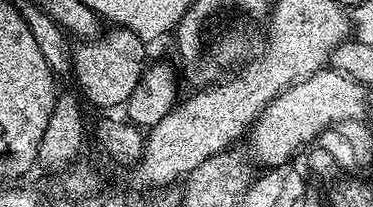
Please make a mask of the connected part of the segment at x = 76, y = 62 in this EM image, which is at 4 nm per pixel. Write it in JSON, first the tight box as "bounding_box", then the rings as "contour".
{"bounding_box":[72,27,147,107],"contour":[[[115,27],[104,38],[94,43],[81,43],[72,52],[72,74],[84,95],[99,107],[124,106],[131,92],[135,91],[147,67],[146,42],[130,29]]]}

